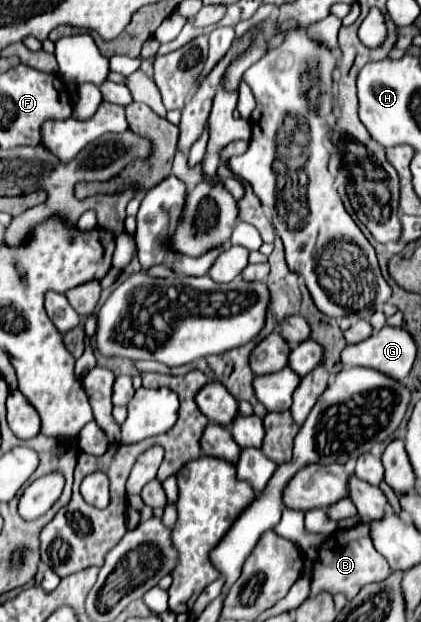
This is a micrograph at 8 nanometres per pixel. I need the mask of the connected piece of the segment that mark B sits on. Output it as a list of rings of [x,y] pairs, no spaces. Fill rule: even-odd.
[[[359,524],[357,528],[351,528],[347,532],[339,530],[331,540],[327,540],[323,544],[323,548],[319,550],[319,558],[315,564],[315,572],[313,572],[313,580],[311,580],[311,596],[317,596],[319,592],[343,592],[347,596],[347,600],[351,600],[361,586],[369,584],[369,582],[381,582],[389,576],[389,564],[387,560],[375,550],[371,538],[369,538],[369,526],[367,524]],[[345,536],[347,544],[341,544],[339,540]]]

